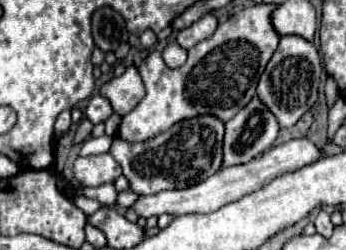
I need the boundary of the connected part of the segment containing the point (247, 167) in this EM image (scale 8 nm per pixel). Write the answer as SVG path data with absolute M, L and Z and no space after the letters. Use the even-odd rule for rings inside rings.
M306 138L302 140L290 140L278 146L272 146L270 150L266 150L262 156L240 164L240 166L230 166L224 170L218 170L214 176L202 180L200 184L194 184L190 188L184 190L166 190L166 192L158 192L152 196L140 196L130 208L142 216L142 218L150 218L150 216L160 216L160 214L172 214L172 216L182 216L182 214L190 214L190 212L214 212L218 208L222 208L224 204L236 202L246 194L256 192L258 188L266 186L268 182L272 182L274 178L286 174L286 172L294 172L302 166L308 166L312 162L316 162L318 158L322 158L322 152Z

